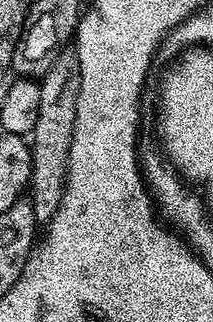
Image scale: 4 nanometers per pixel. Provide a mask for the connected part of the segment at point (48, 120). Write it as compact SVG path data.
M64 49L51 63L51 68L38 80L40 104L36 127L30 131L31 182L29 198L36 224L46 225L59 212L61 197L67 188L69 145L73 141L73 125L77 121L77 97L81 93L79 59L74 50Z

